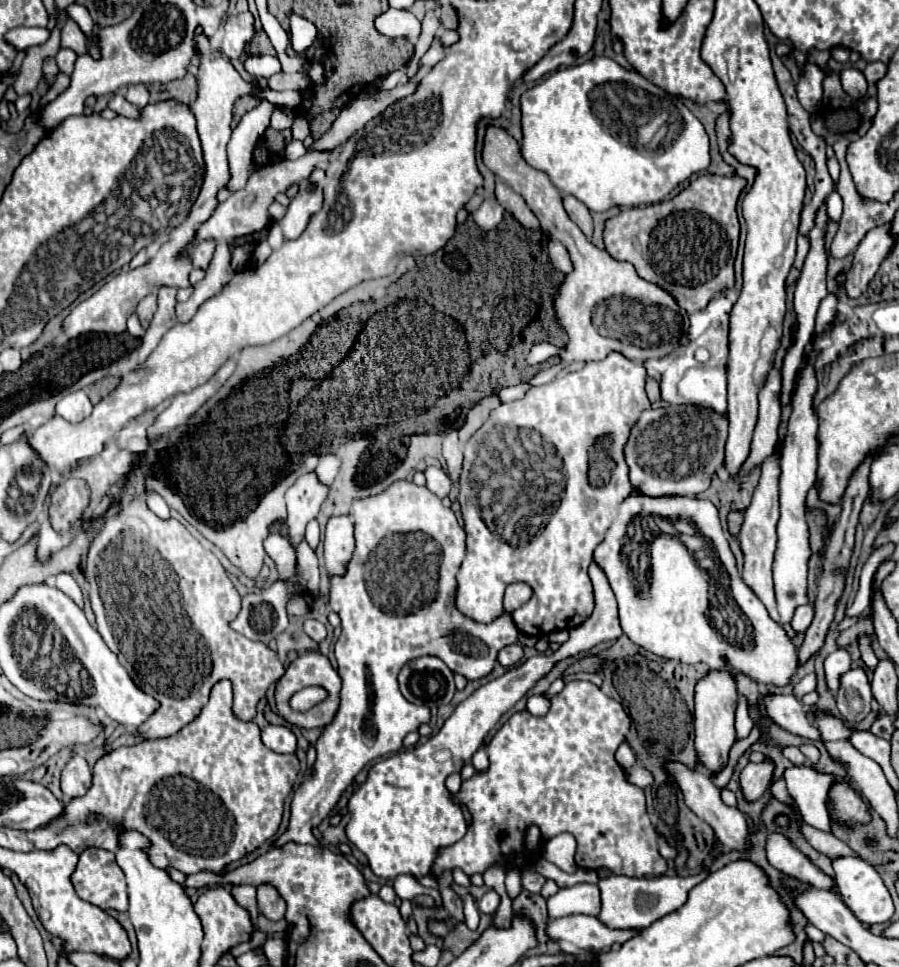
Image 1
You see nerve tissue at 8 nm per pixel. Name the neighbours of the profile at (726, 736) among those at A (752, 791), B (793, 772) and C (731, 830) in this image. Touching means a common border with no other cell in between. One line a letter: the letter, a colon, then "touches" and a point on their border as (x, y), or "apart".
A: apart
B: apart
C: touches (706, 769)

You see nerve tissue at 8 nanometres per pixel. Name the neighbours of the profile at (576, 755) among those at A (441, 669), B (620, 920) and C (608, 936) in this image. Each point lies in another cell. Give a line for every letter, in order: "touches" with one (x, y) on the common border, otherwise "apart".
A: apart
B: touches (637, 877)
C: apart

